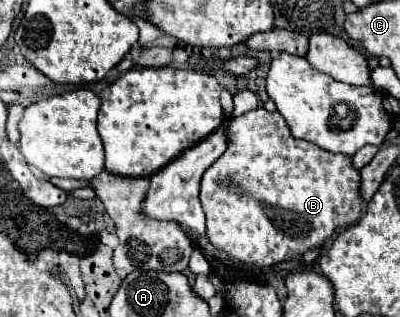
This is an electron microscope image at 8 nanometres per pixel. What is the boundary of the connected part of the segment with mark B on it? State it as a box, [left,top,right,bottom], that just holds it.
[200,107,362,267]

